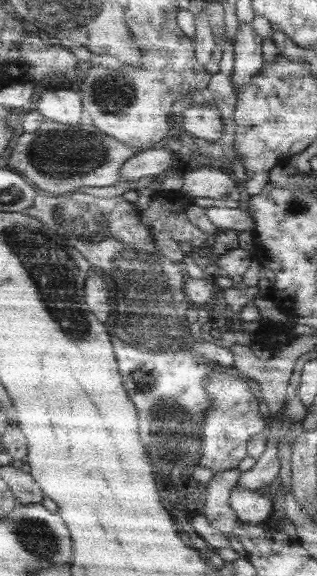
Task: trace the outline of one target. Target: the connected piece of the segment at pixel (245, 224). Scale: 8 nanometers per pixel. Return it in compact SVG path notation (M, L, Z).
M217 204L206 210L211 221L221 230L252 231L254 234L257 230L257 219L242 207L228 208Z

